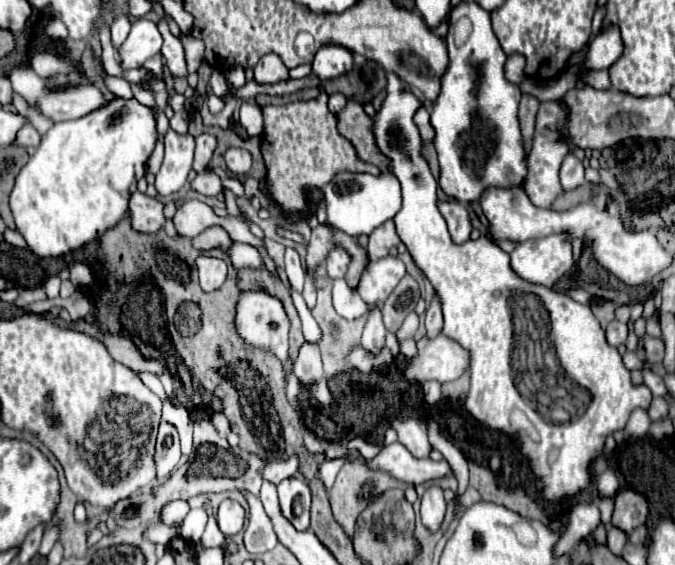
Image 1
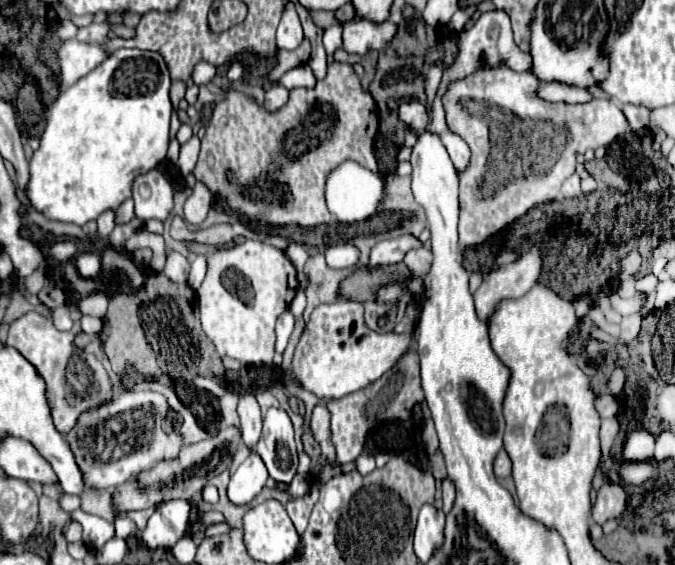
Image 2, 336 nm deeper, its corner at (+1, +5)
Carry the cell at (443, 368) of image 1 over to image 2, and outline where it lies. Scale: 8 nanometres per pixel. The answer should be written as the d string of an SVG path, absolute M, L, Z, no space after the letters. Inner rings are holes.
M339 299L329 305L319 305L305 325L305 331L295 347L291 375L303 389L315 393L321 401L341 399L369 383L381 379L385 371L395 367L413 345L415 329L405 333L377 333L365 323L363 303L353 299Z

